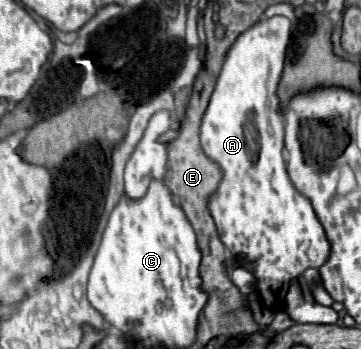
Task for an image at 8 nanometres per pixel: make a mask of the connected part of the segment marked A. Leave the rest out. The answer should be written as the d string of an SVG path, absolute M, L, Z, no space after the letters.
M273 16L273 18L265 18L265 20L259 20L257 24L253 24L249 30L245 30L245 34L239 34L237 40L233 42L233 46L229 48L227 52L227 58L225 58L225 64L221 68L221 74L217 78L217 84L215 84L215 90L213 90L213 96L211 96L211 102L207 106L207 112L203 116L203 122L201 122L201 146L205 150L205 154L215 162L219 164L219 168L223 170L223 178L221 178L221 184L217 188L217 192L211 196L211 202L209 202L209 210L211 210L211 216L217 224L217 230L219 230L219 236L221 236L221 242L233 252L233 254L245 254L245 266L255 274L257 278L257 290L259 294L263 296L263 300L269 304L269 306L279 306L283 304L283 280L291 280L299 274L303 274L307 268L319 268L321 264L325 264L325 260L329 258L329 240L325 240L325 232L321 228L321 222L317 220L317 216L313 216L313 208L309 204L309 200L297 192L289 180L289 174L287 174L287 168L285 168L285 160L283 160L283 114L281 114L281 108L279 108L279 100L277 100L277 84L279 84L279 78L281 78L281 72L283 72L283 62L285 62L285 52L287 52L287 44L289 44L289 38L291 38L291 22L285 18L285 16Z

